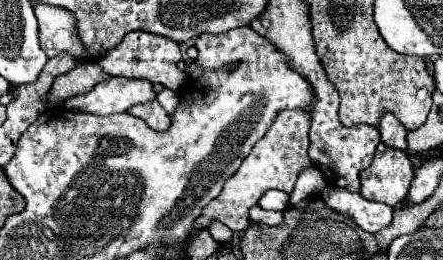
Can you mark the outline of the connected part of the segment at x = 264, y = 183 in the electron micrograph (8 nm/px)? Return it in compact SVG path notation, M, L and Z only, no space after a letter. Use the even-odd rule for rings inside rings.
M283 110L277 116L277 122L267 130L267 134L257 142L257 146L243 160L237 174L225 182L223 192L205 206L203 214L195 222L193 232L207 228L211 220L223 222L233 232L243 232L249 224L249 216L247 216L249 208L253 204L257 204L259 198L267 190L275 188L275 190L283 190L283 192L291 194L297 174L301 172L301 168L311 164L311 160L307 156L309 128L311 128L311 116L307 110Z

